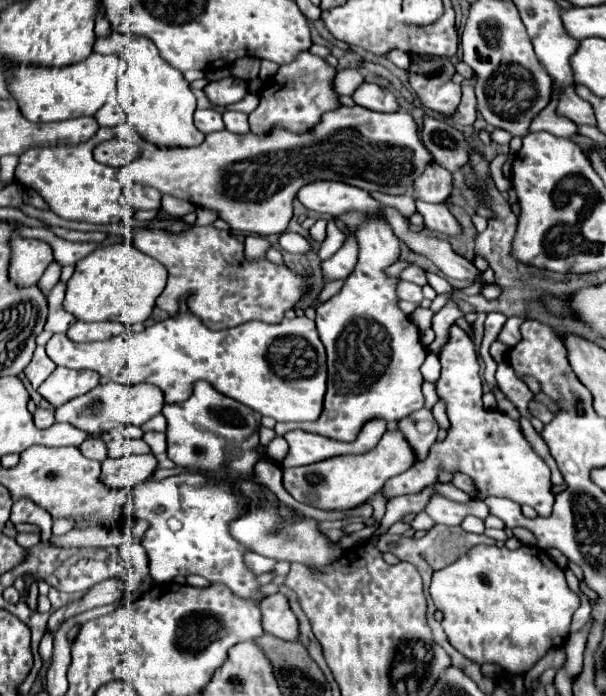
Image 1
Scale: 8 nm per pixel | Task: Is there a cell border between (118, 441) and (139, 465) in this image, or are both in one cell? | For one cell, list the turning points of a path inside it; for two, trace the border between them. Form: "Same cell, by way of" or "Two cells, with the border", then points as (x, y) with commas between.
Two cells, with the border (108, 457), (122, 458), (130, 455), (143, 455), (151, 453)

